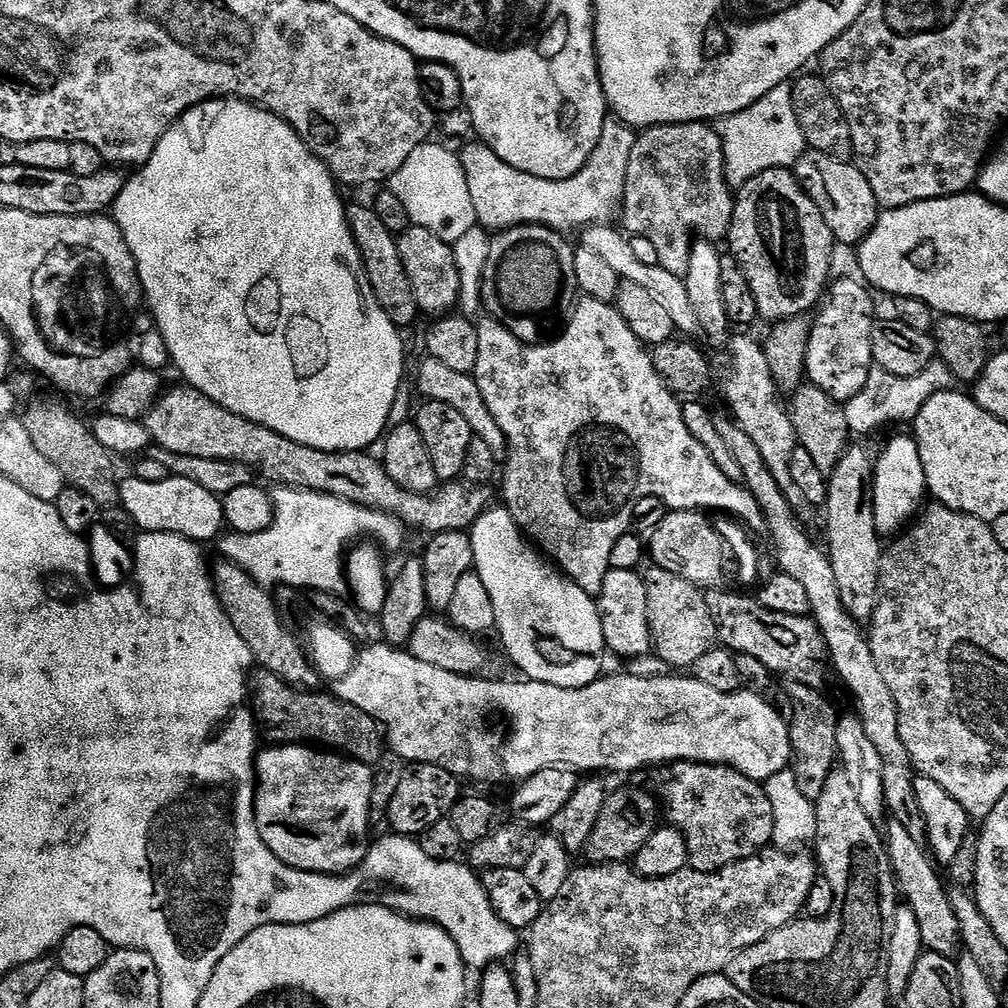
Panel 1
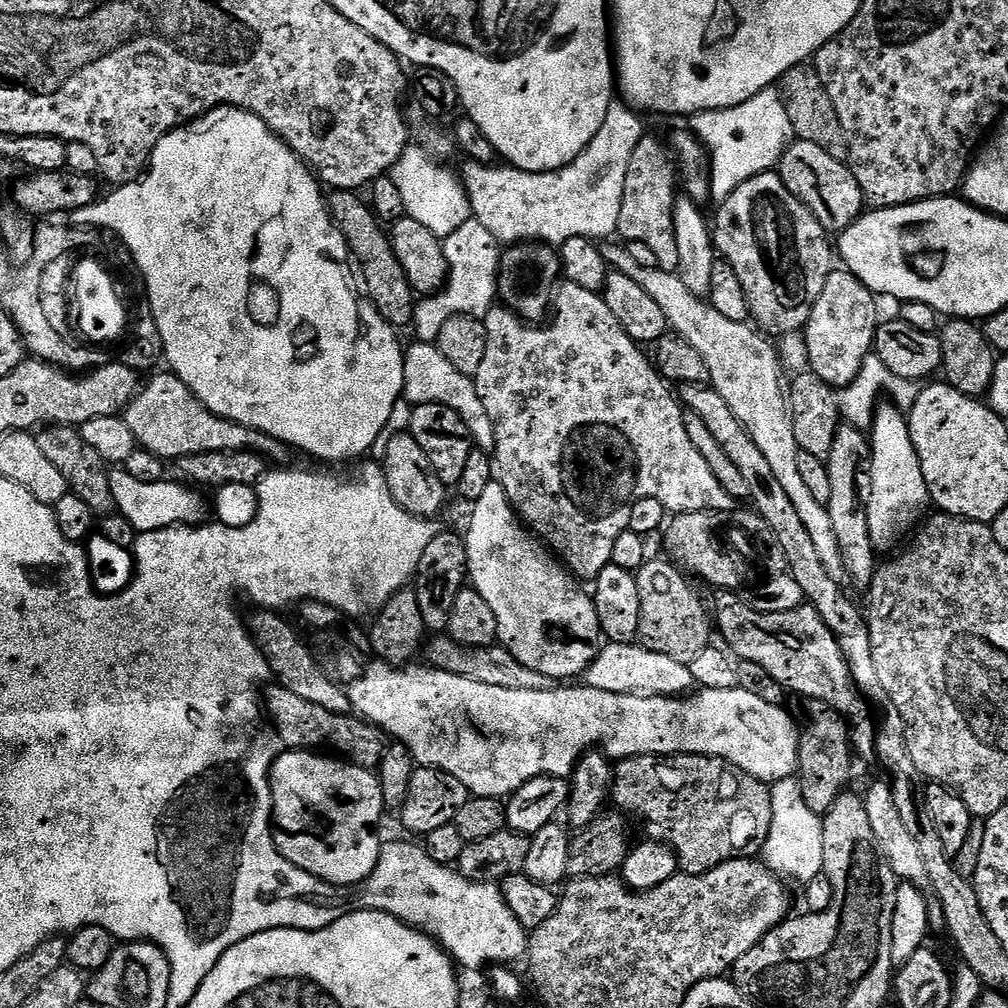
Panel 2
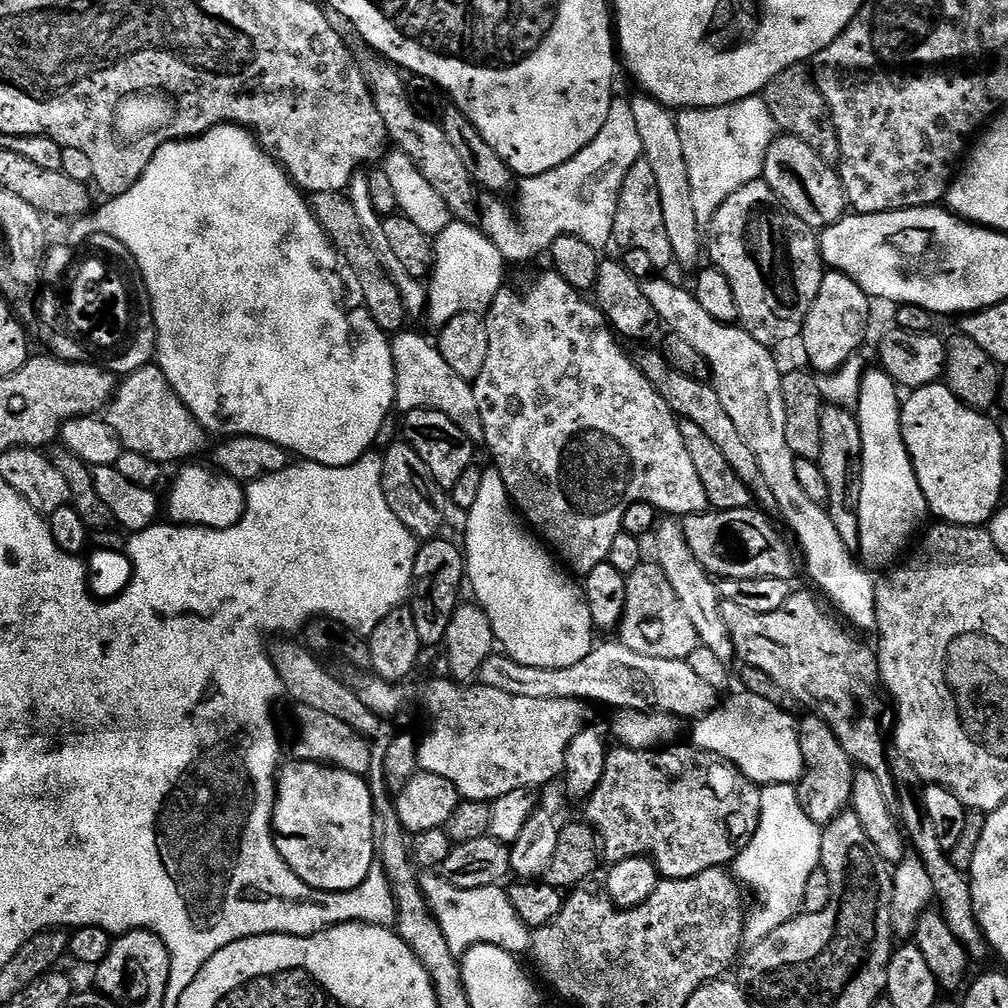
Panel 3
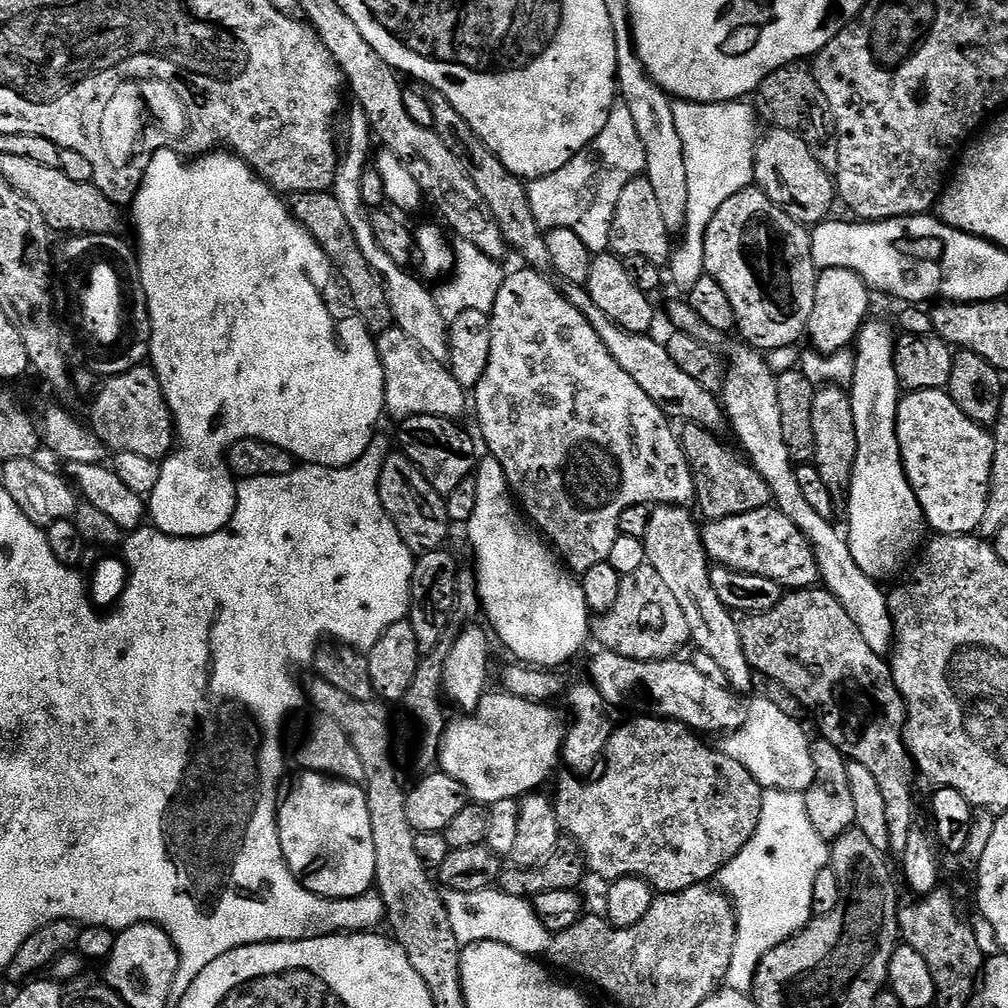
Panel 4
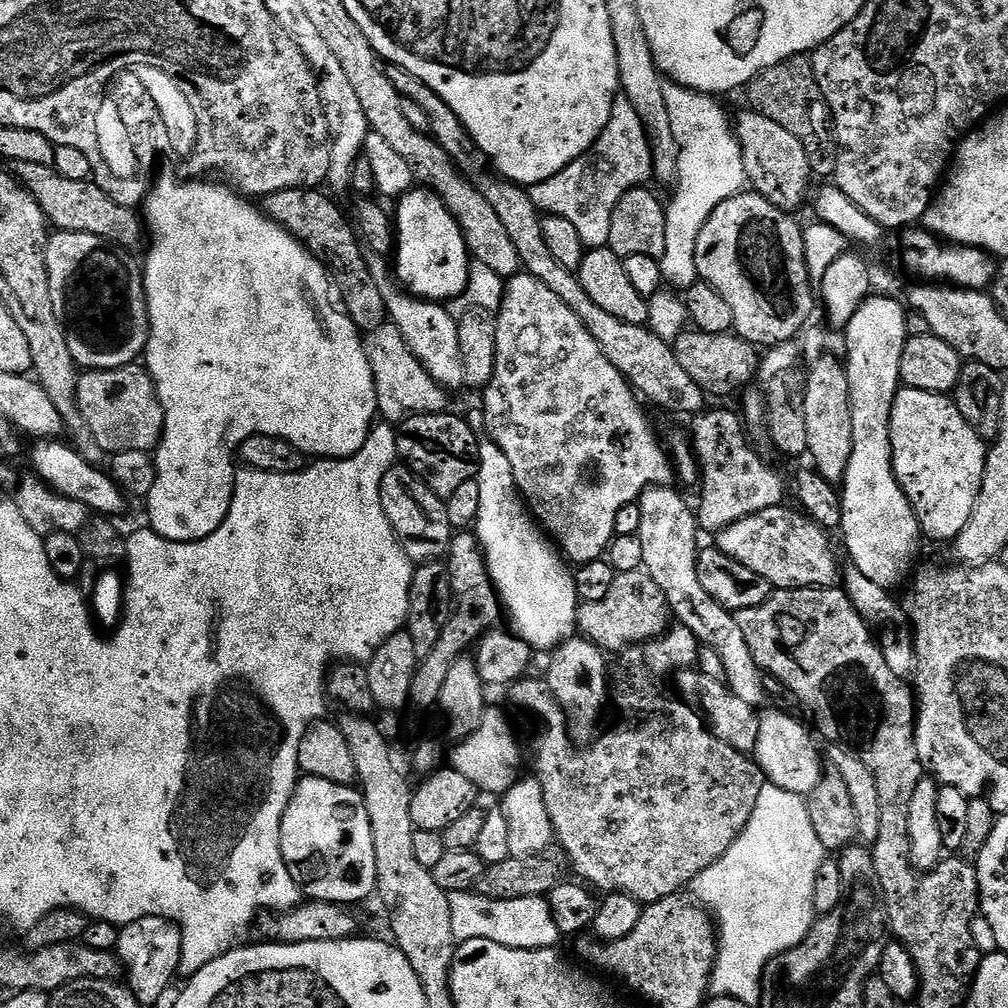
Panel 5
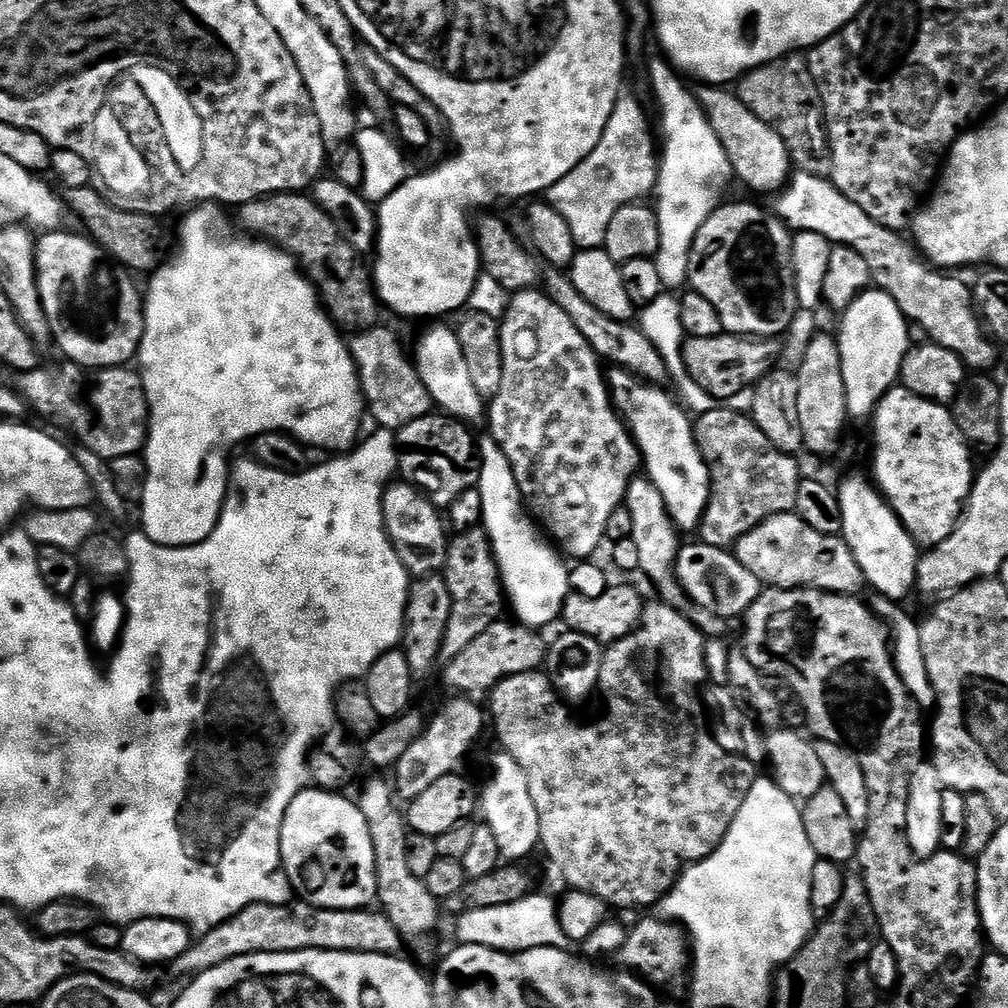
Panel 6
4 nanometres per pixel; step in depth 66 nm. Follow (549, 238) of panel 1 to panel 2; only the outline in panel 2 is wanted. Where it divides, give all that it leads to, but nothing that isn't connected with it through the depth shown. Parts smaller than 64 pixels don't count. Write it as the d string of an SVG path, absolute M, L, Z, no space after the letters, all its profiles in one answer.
M525 242L505 247L500 253L500 270L497 278L499 299L503 307L511 308L521 320L543 321L549 315L550 301L561 276L560 254L555 247L539 242Z

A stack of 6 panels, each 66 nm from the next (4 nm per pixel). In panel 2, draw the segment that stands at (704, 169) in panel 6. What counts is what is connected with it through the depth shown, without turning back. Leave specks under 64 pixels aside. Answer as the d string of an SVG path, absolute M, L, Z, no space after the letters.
M775 87L763 88L761 92L754 94L754 98L733 108L699 112L697 116L691 117L690 124L692 124L690 125L691 131L708 149L710 196L713 201L716 199L716 202L723 202L726 198L730 198L730 194L734 194L734 190L738 190L738 186L742 186L742 182L763 172L773 171L784 157L784 151L794 140L790 114L786 114L784 100Z

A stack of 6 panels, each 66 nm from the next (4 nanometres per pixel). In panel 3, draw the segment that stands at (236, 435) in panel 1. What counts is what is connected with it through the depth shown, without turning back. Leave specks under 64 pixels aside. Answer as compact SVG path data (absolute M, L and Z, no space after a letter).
M155 363L125 375L119 381L106 409L106 421L114 428L123 447L134 454L142 454L142 458L188 462L199 457L196 455L204 448L206 433L203 426L196 421L194 414L190 414L182 398L178 398L168 384L166 374L162 374Z

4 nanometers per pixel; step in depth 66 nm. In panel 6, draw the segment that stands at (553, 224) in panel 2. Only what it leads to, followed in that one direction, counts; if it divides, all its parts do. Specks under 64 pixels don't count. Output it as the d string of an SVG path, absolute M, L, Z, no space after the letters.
M625 91L616 100L614 110L610 114L610 122L606 122L606 130L602 130L602 138L594 150L590 150L587 158L566 178L562 178L546 193L546 202L566 218L570 226L570 234L574 234L574 242L581 248L603 248L606 238L606 226L610 226L610 218L622 210L622 206L635 204L653 195L658 171L658 140L652 137L654 124L648 121L648 112L644 104L634 93Z

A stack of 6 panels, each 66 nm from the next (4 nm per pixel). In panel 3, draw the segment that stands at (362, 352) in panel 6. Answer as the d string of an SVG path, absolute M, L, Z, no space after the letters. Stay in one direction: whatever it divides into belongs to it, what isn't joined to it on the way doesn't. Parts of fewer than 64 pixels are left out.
M405 330L395 333L391 341L396 375L395 411L403 414L410 410L438 410L438 414L446 414L446 418L450 418L450 422L454 422L462 434L470 437L473 445L483 445L482 418L478 414L478 398L474 398L472 384L458 378L458 374L450 370L439 347L433 341L431 344L426 337Z

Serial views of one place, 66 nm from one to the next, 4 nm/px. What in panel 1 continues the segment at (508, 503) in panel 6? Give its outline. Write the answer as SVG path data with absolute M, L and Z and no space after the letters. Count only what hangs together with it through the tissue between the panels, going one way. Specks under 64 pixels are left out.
M489 507L487 512L476 519L476 523L470 529L470 535L474 546L475 574L478 578L482 578L482 586L486 586L490 602L494 602L495 631L500 632L500 640L504 643L509 658L524 671L521 673L527 679L563 688L581 688L599 680L606 649L596 600L588 596L586 590L582 590L575 582L568 579L559 568L549 563L529 543L507 508Z

